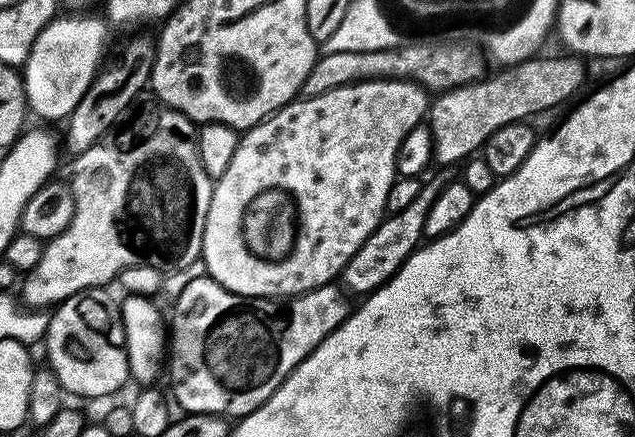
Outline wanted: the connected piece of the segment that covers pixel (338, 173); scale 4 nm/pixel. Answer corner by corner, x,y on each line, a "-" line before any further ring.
381,77
378,81
360,81
354,85
344,85
343,87
335,87
335,91
327,91
318,97
307,97
304,99
294,99
285,106
284,109
277,110
272,117
261,121
254,125
238,140
237,150
231,158
231,163
227,163
227,171
223,171
223,175
216,178
213,194
211,195
211,211
207,211
207,227
203,227
203,247
201,248
201,259
206,263
206,271
208,276
218,281
227,291
237,293
240,297
267,297
270,299
292,299
299,293
310,293
313,289
319,288
321,285
328,285
334,279
340,278
342,269
351,259
351,255
355,255
355,251
359,251
359,247
363,247
363,243
367,243
367,235
371,235
371,231
375,231
375,227
379,227
379,223
387,215
385,204
387,203
387,191
391,191
393,182
397,180
399,174
397,172
397,156
399,155
399,147
403,143
403,139
407,139
407,135
415,128
416,125
422,124
426,120
427,114
430,112
431,97
424,85
418,85
415,81
399,81
395,77

